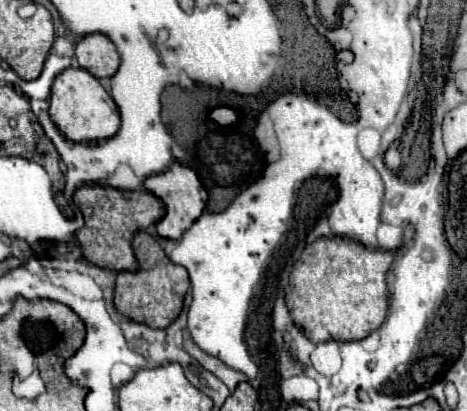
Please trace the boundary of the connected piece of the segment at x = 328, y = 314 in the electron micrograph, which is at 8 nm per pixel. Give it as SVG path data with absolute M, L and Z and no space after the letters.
M320 237L310 243L300 261L294 265L290 275L290 285L286 287L286 305L292 313L294 323L304 329L306 337L312 343L322 341L356 341L370 335L382 325L388 311L388 289L386 289L386 271L394 261L396 253L378 251L360 245L358 241L344 237Z

